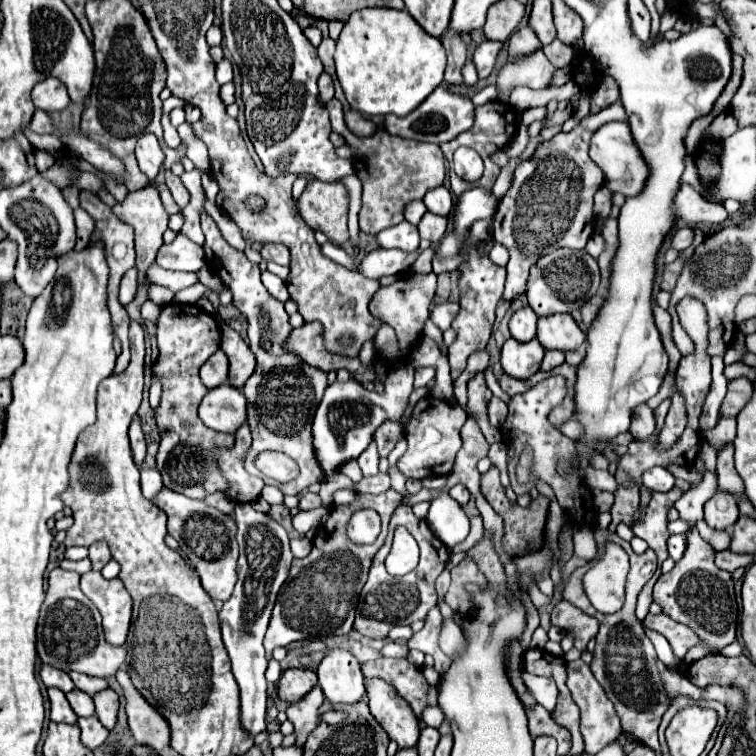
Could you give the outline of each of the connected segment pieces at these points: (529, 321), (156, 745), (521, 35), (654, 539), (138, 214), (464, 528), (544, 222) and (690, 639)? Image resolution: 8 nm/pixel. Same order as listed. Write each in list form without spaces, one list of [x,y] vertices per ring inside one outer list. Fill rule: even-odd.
[[[523,307],[517,313],[513,313],[513,317],[509,321],[509,329],[517,341],[521,341],[521,343],[531,341],[535,337],[535,331],[537,331],[535,311],[531,307]]]
[[[119,671],[115,677],[125,691],[127,717],[129,717],[129,727],[131,727],[135,741],[161,753],[163,749],[169,747],[169,735],[171,733],[169,733],[167,721],[133,687],[127,671]]]
[[[529,25],[517,29],[517,31],[511,35],[511,39],[509,39],[509,55],[511,55],[511,57],[533,53],[533,51],[539,49],[539,47],[541,47],[541,43],[539,43],[535,31],[533,31]]]
[[[673,487],[671,491],[665,493],[657,493],[651,491],[651,499],[641,515],[639,521],[633,523],[633,533],[641,539],[647,541],[647,545],[655,551],[659,563],[663,563],[669,555],[667,555],[667,539],[669,539],[669,531],[667,531],[667,509],[683,495],[685,491],[679,487]]]
[[[149,183],[147,187],[143,187],[141,191],[129,191],[125,201],[117,203],[115,207],[112,207],[113,213],[129,223],[133,229],[135,229],[135,251],[137,251],[137,269],[139,269],[139,285],[143,287],[145,285],[145,271],[147,267],[155,261],[155,255],[157,255],[157,249],[163,245],[163,233],[167,229],[167,211],[161,203],[161,197],[159,197],[159,191],[153,183]]]
[[[447,493],[431,501],[427,523],[431,531],[450,549],[464,541],[470,531],[469,518],[463,513],[461,505],[455,503]]]
[[[621,101],[613,103],[611,107],[595,115],[587,115],[569,133],[557,133],[553,139],[543,141],[535,149],[533,157],[517,167],[513,187],[499,201],[495,231],[493,231],[495,241],[505,245],[509,251],[509,263],[505,265],[507,269],[507,281],[503,293],[505,301],[513,301],[515,297],[525,293],[529,269],[535,265],[535,261],[541,255],[559,247],[585,249],[585,243],[593,233],[593,229],[589,227],[595,221],[593,195],[605,183],[603,171],[599,169],[599,165],[591,161],[587,149],[591,135],[603,123],[609,121],[627,121]],[[575,165],[579,171],[575,171]],[[575,173],[577,173],[577,185],[575,185]]]
[[[649,613],[649,615],[645,617],[645,621],[643,621],[643,627],[655,629],[655,631],[659,631],[661,635],[665,635],[667,641],[671,643],[671,647],[673,647],[673,653],[675,653],[679,659],[683,659],[685,653],[687,653],[691,647],[695,647],[697,643],[701,643],[701,639],[695,635],[693,629],[689,629],[687,625],[681,625],[681,623],[673,621],[673,619],[667,617],[665,613],[661,613],[661,615],[651,615],[651,613]]]

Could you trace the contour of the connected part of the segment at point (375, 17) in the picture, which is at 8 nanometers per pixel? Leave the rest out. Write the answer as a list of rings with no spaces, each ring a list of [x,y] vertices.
[[[361,9],[345,21],[337,41],[335,67],[351,109],[369,117],[389,113],[405,117],[443,83],[445,49],[407,11]]]

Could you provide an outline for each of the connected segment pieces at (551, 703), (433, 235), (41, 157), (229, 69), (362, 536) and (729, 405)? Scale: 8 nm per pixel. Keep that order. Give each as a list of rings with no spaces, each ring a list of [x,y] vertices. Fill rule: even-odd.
[[[523,671],[523,681],[529,687],[529,691],[533,693],[533,697],[537,699],[537,703],[543,705],[551,713],[555,709],[557,693],[559,693],[555,681],[549,677],[535,677],[535,675],[525,673],[525,671]]]
[[[425,213],[421,223],[419,223],[419,233],[421,233],[421,239],[427,239],[431,243],[439,243],[443,239],[447,231],[447,219],[445,217],[439,217],[439,215],[433,215],[433,213]]]
[[[37,151],[35,153],[35,161],[37,161],[37,169],[39,171],[45,171],[51,165],[55,165],[55,157],[51,153],[45,153],[45,151]]]
[[[223,59],[221,63],[217,63],[217,81],[223,85],[223,83],[229,83],[233,79],[233,63],[229,59]]]
[[[359,509],[351,515],[347,523],[347,537],[357,545],[373,543],[381,533],[381,519],[377,511]]]
[[[745,377],[731,379],[729,387],[727,387],[727,395],[719,409],[719,417],[737,417],[737,413],[749,401],[751,393],[753,393],[753,383],[749,379],[745,379]]]

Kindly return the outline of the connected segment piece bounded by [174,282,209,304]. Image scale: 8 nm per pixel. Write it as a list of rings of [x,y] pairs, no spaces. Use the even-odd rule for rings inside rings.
[[[200,282],[195,285],[185,288],[174,296],[174,302],[185,303],[185,304],[195,304],[199,298],[201,298],[209,288],[201,284]]]

